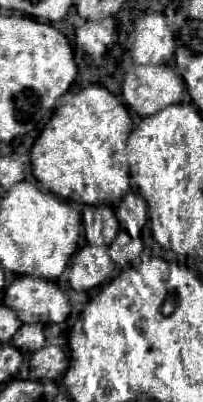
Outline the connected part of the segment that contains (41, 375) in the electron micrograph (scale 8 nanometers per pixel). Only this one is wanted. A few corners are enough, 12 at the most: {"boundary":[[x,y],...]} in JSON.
{"boundary":[[48,344],[32,354],[38,380],[58,380],[70,360],[64,348]]}

